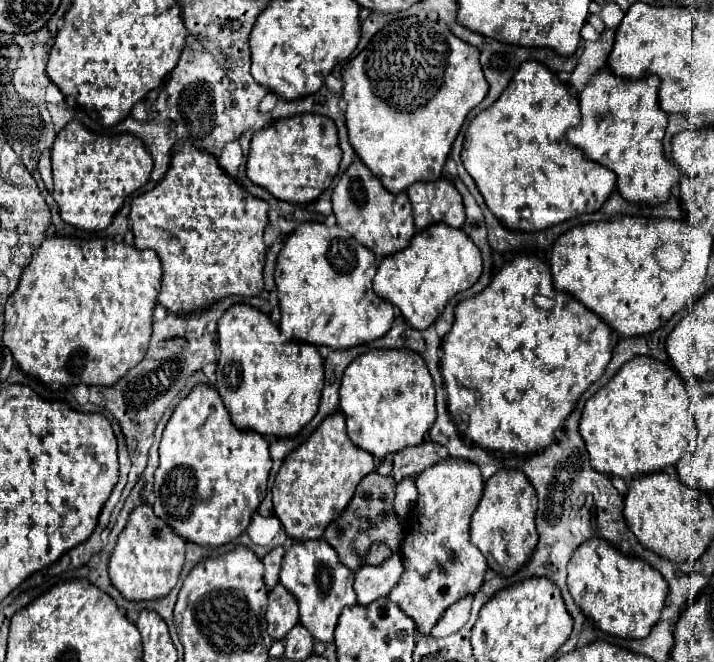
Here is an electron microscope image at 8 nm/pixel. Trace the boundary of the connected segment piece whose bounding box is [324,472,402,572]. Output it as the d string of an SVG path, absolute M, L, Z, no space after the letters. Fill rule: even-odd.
M378 472L368 474L362 484L356 488L356 494L348 508L328 524L324 532L324 540L338 552L340 560L352 570L358 572L366 564L366 554L372 544L388 544L392 550L396 550L402 542L402 526L394 512L394 492L396 492L396 480L392 476L380 476Z

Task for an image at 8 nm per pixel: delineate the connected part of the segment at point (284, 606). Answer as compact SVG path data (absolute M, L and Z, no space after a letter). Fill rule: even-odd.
M282 584L274 586L268 594L268 634L274 640L282 640L292 626L298 624L298 604L296 598L282 588Z

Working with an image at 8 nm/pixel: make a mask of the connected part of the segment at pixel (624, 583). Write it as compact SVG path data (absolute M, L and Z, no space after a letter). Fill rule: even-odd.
M602 538L586 540L572 552L568 562L568 588L576 604L580 604L580 610L590 616L600 630L620 638L648 636L660 618L668 594L668 582L654 566L632 554L622 554Z

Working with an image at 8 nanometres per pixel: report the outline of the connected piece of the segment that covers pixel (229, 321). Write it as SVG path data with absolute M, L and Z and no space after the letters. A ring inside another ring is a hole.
M234 304L218 320L218 346L220 360L216 370L216 390L220 392L232 416L232 424L236 424L238 430L254 430L264 436L288 438L298 434L302 426L314 418L324 388L324 360L314 344L292 340L284 342L278 324L274 324L268 314L248 304Z

